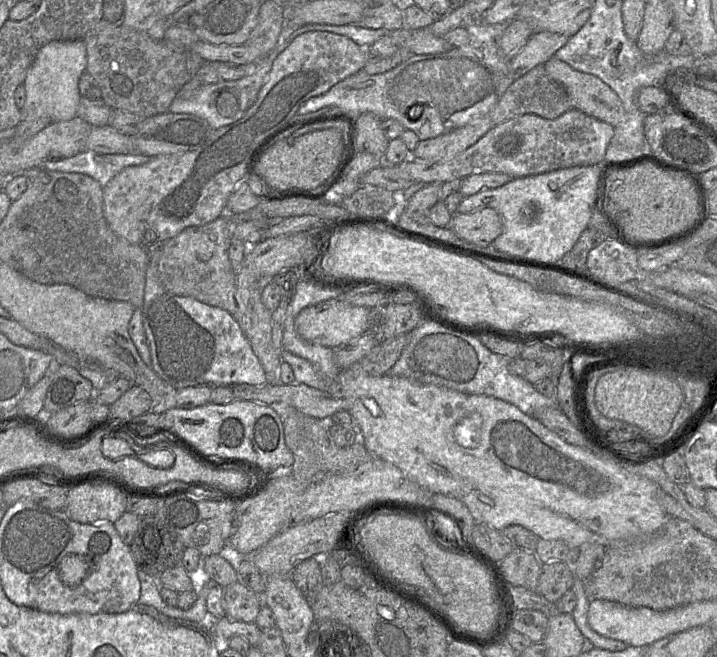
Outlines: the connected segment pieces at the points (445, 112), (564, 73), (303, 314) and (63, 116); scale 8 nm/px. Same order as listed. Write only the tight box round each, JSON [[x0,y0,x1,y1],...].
[[297,19,513,141],[544,57,625,126],[295,299,369,348],[21,39,87,122]]

